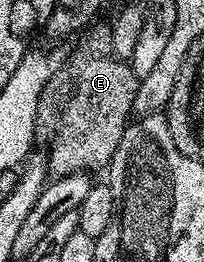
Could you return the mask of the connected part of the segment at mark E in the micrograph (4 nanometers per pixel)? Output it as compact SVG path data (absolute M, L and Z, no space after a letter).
M106 36L103 37L87 37L75 50L71 53L71 58L64 63L63 66L56 68L47 85L41 91L41 99L37 103L37 117L35 119L35 128L40 138L47 137L47 141L51 146L45 149L47 158L47 167L52 178L64 177L65 175L73 175L74 173L87 173L91 169L99 169L110 166L113 155L117 151L117 147L121 143L121 139L125 135L127 126L133 117L133 99L137 95L137 87L139 86L139 78L136 77L128 62L120 60L111 52L111 43Z

